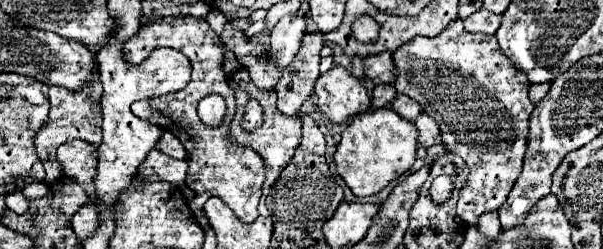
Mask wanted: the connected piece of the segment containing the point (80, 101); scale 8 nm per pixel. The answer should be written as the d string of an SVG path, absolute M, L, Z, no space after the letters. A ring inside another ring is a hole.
M95 65L95 71L93 71L93 79L87 81L87 85L83 85L75 91L63 89L59 85L49 87L49 101L51 101L49 121L43 125L43 129L35 137L37 155L43 161L45 171L47 171L47 177L45 177L47 183L53 183L61 177L61 165L55 157L55 151L61 143L71 141L71 139L85 139L85 141L95 143L95 145L101 143L101 105L99 105L101 93L103 93L103 87L101 87L101 81L99 81L97 65Z

